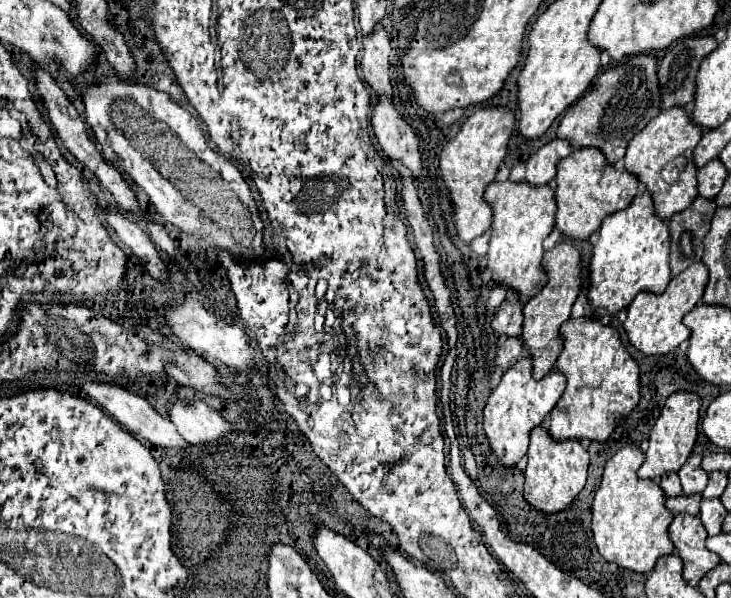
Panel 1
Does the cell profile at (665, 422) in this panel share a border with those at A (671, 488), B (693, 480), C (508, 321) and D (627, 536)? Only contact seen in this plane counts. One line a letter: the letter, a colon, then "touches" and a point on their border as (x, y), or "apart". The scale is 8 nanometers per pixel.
A: touches (667, 473)
B: touches (684, 462)
C: apart
D: touches (638, 470)

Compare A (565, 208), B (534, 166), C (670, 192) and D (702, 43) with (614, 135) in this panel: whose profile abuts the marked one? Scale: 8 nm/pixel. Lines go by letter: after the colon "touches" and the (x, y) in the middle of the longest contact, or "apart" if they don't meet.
A: touches (599, 152)
B: touches (566, 141)
C: touches (638, 133)
D: touches (658, 86)

